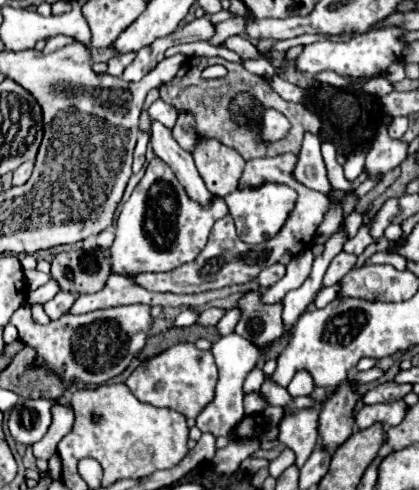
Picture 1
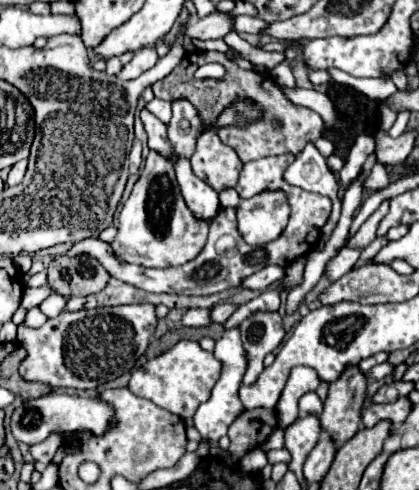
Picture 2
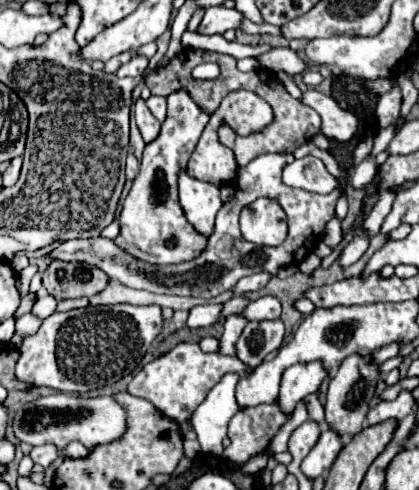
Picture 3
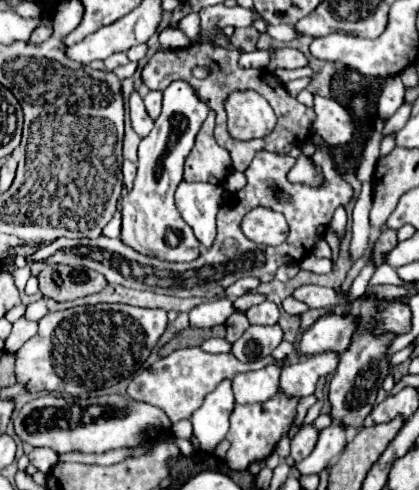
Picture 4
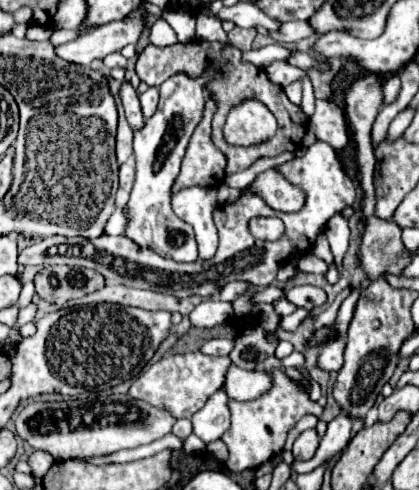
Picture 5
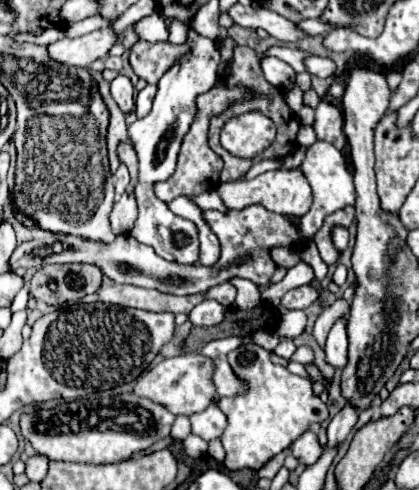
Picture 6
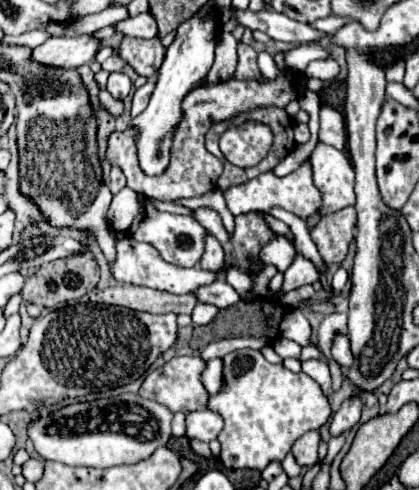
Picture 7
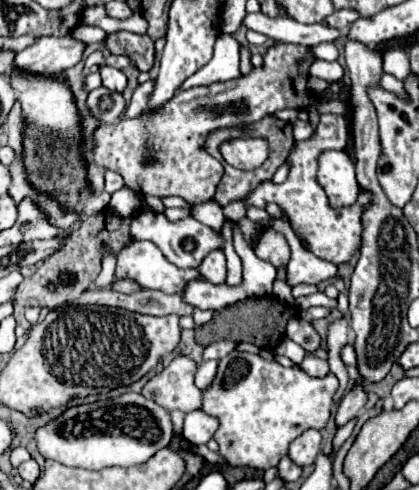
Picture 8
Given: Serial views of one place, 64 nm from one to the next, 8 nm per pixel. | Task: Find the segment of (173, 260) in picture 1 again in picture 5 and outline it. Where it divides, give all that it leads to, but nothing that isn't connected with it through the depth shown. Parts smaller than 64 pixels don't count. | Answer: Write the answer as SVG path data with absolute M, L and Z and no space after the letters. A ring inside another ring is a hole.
M208 68L200 78L192 80L190 76L172 76L160 86L160 104L148 124L134 134L134 156L136 156L136 180L126 204L126 232L134 244L140 248L152 248L160 256L172 258L176 262L194 262L198 258L196 238L192 226L180 220L172 206L172 186L180 174L180 162L186 154L190 136L200 124L206 102L206 84L212 80L214 72Z

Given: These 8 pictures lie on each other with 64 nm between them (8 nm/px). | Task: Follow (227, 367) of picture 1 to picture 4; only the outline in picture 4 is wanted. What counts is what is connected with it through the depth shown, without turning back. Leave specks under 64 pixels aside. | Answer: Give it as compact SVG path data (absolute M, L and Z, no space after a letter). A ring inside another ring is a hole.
M232 312L230 316L228 316L228 320L226 320L226 340L232 344L232 342L236 342L240 336L242 336L242 332L246 330L246 316L244 314L240 314L240 312ZM222 380L214 392L210 392L204 404L192 414L190 422L194 426L194 436L204 452L214 452L214 448L228 434L228 418L234 410L232 382Z

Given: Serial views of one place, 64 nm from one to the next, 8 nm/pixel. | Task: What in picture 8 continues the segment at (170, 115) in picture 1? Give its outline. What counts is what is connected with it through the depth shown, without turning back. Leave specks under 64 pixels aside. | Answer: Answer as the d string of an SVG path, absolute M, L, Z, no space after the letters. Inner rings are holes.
M150 82L146 84L140 84L134 94L132 94L132 100L130 100L130 106L126 110L126 116L128 118L136 118L144 112L144 108L148 106L148 100L150 100L150 94L152 94L152 88L150 88Z

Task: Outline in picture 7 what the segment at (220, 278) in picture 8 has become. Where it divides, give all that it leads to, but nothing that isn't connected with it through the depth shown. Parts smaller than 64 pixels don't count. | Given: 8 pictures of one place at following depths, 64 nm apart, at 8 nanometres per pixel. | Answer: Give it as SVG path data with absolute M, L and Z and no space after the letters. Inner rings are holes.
M206 234L206 238L204 238L204 254L202 254L200 266L204 270L220 272L220 264L224 264L224 250L220 248L220 242L212 234Z

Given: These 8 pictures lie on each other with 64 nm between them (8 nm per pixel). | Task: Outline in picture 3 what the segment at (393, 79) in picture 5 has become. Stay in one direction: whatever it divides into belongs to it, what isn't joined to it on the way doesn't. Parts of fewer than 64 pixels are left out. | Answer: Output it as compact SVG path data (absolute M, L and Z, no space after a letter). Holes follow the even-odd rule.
M394 84L388 94L380 96L378 106L376 106L376 118L378 118L378 126L380 126L380 128L390 126L390 124L398 118L398 114L400 114L400 104L402 104L402 94L400 94L398 86Z

